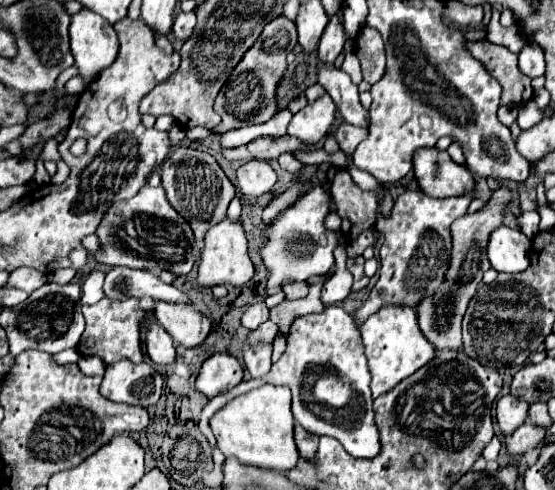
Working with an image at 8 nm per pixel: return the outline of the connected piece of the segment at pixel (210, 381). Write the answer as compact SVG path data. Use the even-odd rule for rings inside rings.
M227 352L209 356L197 376L197 390L207 398L235 388L243 380L243 366Z

